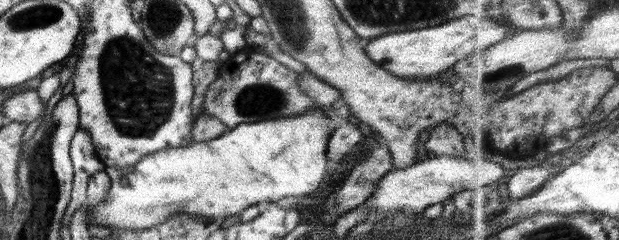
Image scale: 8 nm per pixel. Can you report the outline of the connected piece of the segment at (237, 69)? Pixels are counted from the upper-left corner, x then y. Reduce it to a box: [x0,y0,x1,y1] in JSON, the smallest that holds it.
[203,46,321,129]

